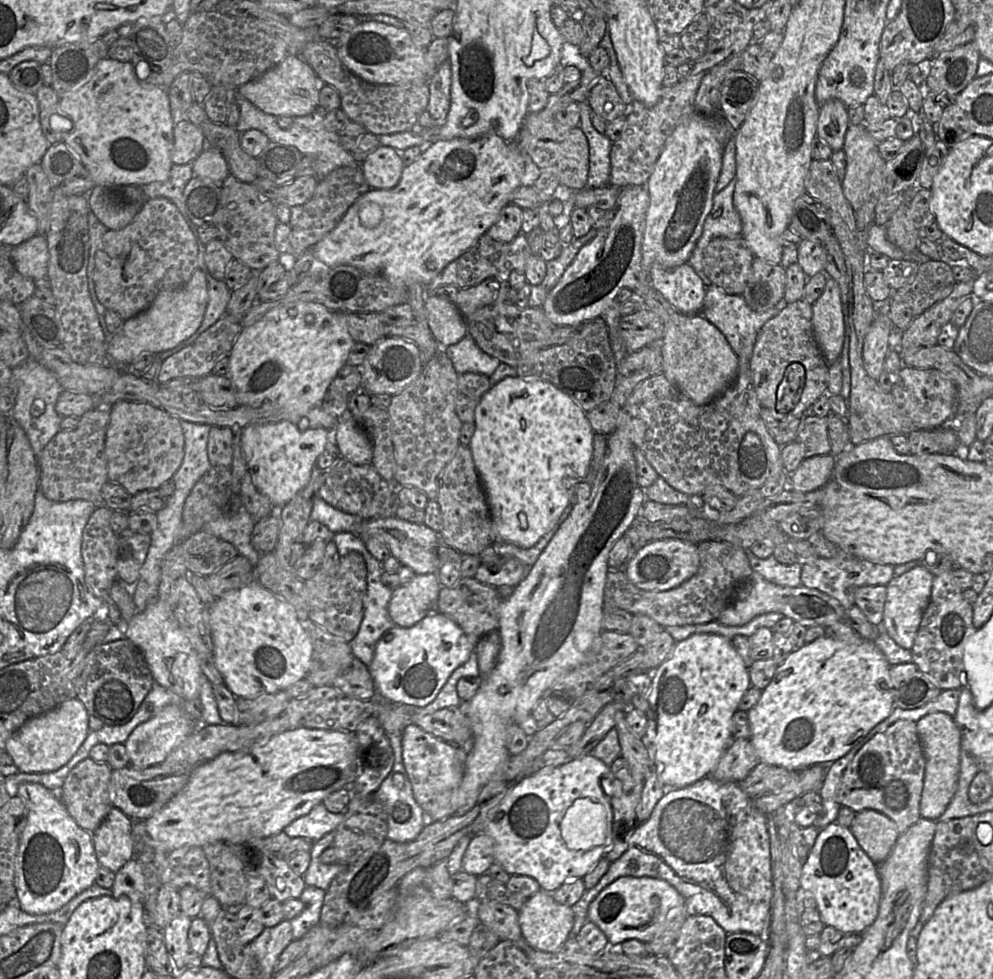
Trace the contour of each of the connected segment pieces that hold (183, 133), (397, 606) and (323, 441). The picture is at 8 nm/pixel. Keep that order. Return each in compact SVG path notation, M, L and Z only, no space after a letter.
M181 120L174 126L173 164L191 163L205 148L202 131L193 123Z
M436 573L416 574L406 584L401 584L392 590L388 604L389 615L395 625L411 627L436 609L440 583Z
M288 420L268 424L250 424L242 429L241 449L248 471L257 489L273 506L284 506L309 482L319 455L327 444L328 430L300 430Z

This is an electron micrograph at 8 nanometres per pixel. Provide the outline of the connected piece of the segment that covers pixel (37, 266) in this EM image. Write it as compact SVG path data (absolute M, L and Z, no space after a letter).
M36 234L15 246L10 252L16 269L23 276L38 280L45 278L49 265L49 250L46 237Z

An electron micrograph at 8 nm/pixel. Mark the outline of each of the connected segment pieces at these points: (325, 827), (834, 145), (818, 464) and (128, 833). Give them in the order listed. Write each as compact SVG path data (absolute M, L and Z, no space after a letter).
M319 804L309 814L291 822L283 832L291 839L305 838L316 842L327 833L335 831L344 818L344 813L331 813L323 804Z
M829 100L819 107L816 135L834 152L843 150L848 127L848 108L841 101Z
M831 454L804 459L796 471L788 473L792 490L808 493L823 488L832 476L836 459Z
M113 807L92 833L100 866L117 873L135 856L132 822L121 810Z

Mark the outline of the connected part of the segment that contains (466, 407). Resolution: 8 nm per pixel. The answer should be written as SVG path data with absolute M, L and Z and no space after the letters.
M466 372L458 376L455 411L462 423L470 423L474 421L475 409L479 404L482 396L490 388L490 377L484 374Z

